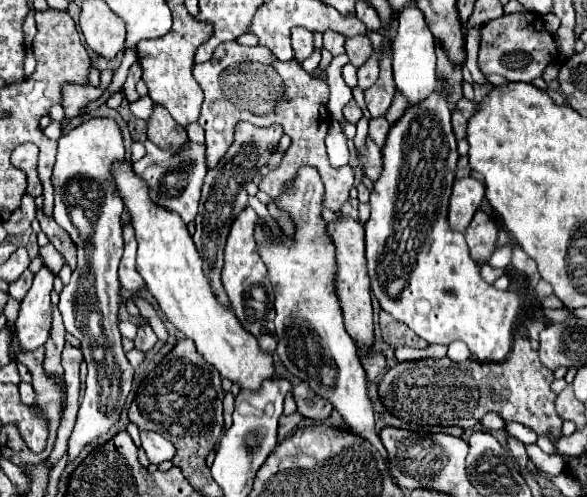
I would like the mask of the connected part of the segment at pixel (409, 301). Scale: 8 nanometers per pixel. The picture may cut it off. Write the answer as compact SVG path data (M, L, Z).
M435 90L429 98L409 106L405 114L391 124L381 154L383 170L371 192L371 218L365 222L367 268L375 298L387 314L407 324L429 344L451 344L453 340L461 340L475 360L501 362L511 350L513 330L523 310L523 300L516 291L495 290L481 278L479 266L469 256L463 234L451 230L447 222L459 154L451 128L451 108L441 90Z

